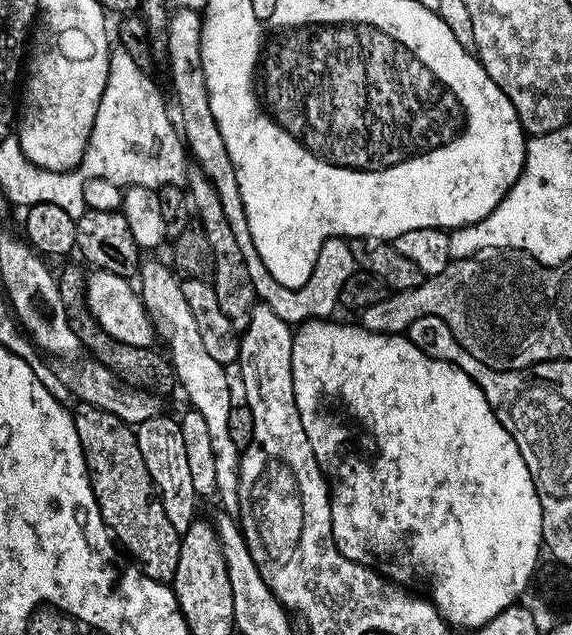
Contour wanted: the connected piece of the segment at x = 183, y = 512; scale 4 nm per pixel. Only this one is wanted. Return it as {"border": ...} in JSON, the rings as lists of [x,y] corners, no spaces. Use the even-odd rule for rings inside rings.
{"border":[[[161,414],[154,418],[146,418],[146,422],[135,425],[138,450],[142,450],[142,462],[146,462],[146,470],[155,484],[162,510],[166,510],[166,518],[170,518],[174,530],[184,533],[197,519],[196,502],[198,495],[194,490],[193,479],[190,478],[189,463],[186,462],[185,443],[182,440],[180,420],[175,416]]]}

